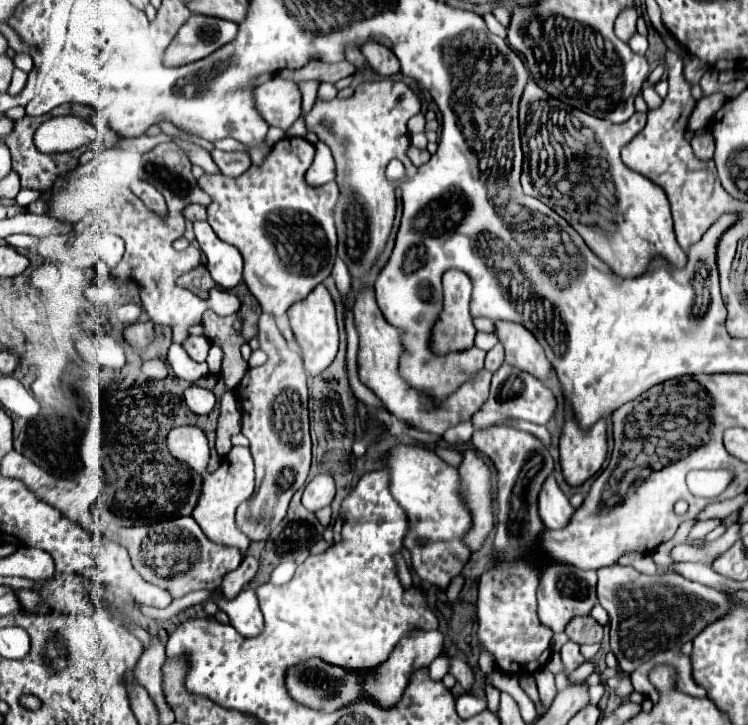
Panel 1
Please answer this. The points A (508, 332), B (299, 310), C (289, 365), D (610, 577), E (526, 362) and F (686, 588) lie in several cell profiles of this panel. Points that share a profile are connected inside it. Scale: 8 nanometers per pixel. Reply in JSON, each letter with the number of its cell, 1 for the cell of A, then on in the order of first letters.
{"A":1,"B":2,"C":3,"D":4,"E":1,"F":4}

